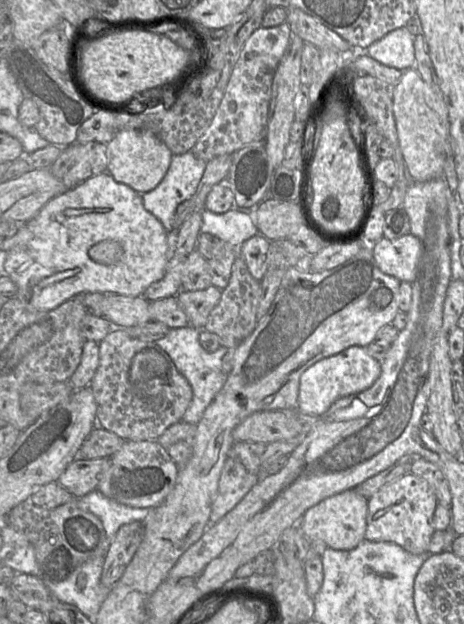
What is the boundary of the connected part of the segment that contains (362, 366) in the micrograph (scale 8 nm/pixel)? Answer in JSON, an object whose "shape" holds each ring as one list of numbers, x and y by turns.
{"shape":[[351,346,338,354,321,359,301,375,297,408,304,414,321,417,339,398,369,388,380,373,380,361,371,357,365,347]]}

